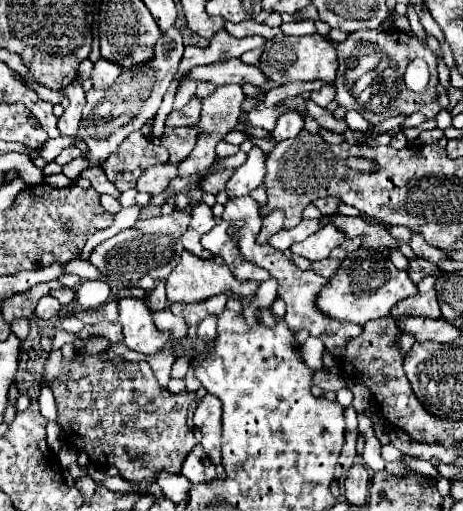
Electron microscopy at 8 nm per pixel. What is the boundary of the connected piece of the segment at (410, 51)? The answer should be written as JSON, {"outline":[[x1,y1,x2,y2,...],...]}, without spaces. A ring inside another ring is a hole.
{"outline":[[384,26,376,30,358,30,348,34,344,42,338,42,338,70,336,70,336,102,346,110,360,112,370,124,378,124,392,116,410,116,414,112,422,112,426,118,434,118,440,112,436,102,436,84,438,84,438,60,430,48,424,48,412,32,400,30,384,30],[422,58,430,68,430,82,426,90,412,92,404,82,406,66]]}

